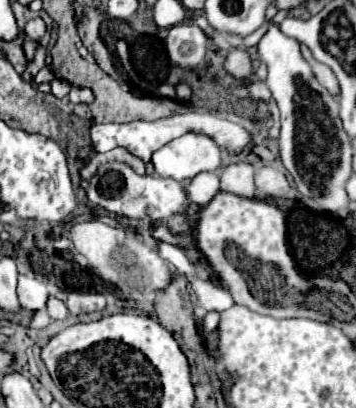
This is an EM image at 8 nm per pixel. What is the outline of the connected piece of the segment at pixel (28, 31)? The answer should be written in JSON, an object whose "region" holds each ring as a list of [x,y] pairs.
{"region":[[[40,17],[32,19],[24,27],[24,45],[22,47],[38,47],[38,39],[42,39],[46,33],[46,25]]]}

